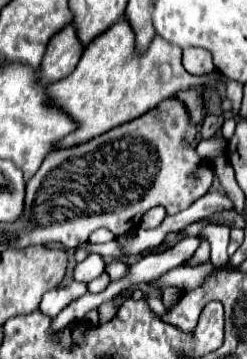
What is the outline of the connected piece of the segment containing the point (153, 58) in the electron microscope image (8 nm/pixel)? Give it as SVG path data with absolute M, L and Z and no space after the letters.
M123 16L121 20L117 20L117 24L113 24L113 28L109 28L109 32L103 32L101 36L97 36L97 40L93 40L93 44L85 46L75 72L47 88L49 100L57 102L79 124L79 128L73 134L65 136L57 144L57 148L91 140L105 130L143 116L161 100L173 96L179 90L213 80L217 80L217 72L205 76L187 74L181 64L181 48L169 44L167 40L161 40L161 36L155 36L143 54L137 54L133 28L129 28L129 20L125 20Z

